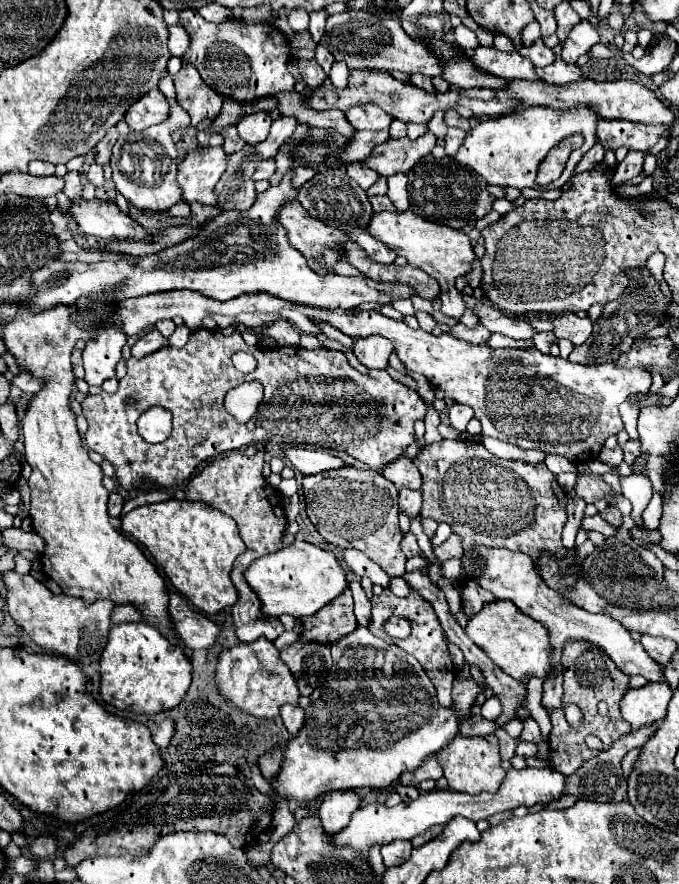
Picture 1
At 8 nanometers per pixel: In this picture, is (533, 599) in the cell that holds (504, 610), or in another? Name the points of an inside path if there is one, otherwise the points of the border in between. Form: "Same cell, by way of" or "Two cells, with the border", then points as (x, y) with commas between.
Two cells, with the border (496, 600), (512, 601), (525, 615), (528, 615), (529, 617), (536, 619), (539, 623), (542, 623), (549, 630), (550, 642), (553, 650)

